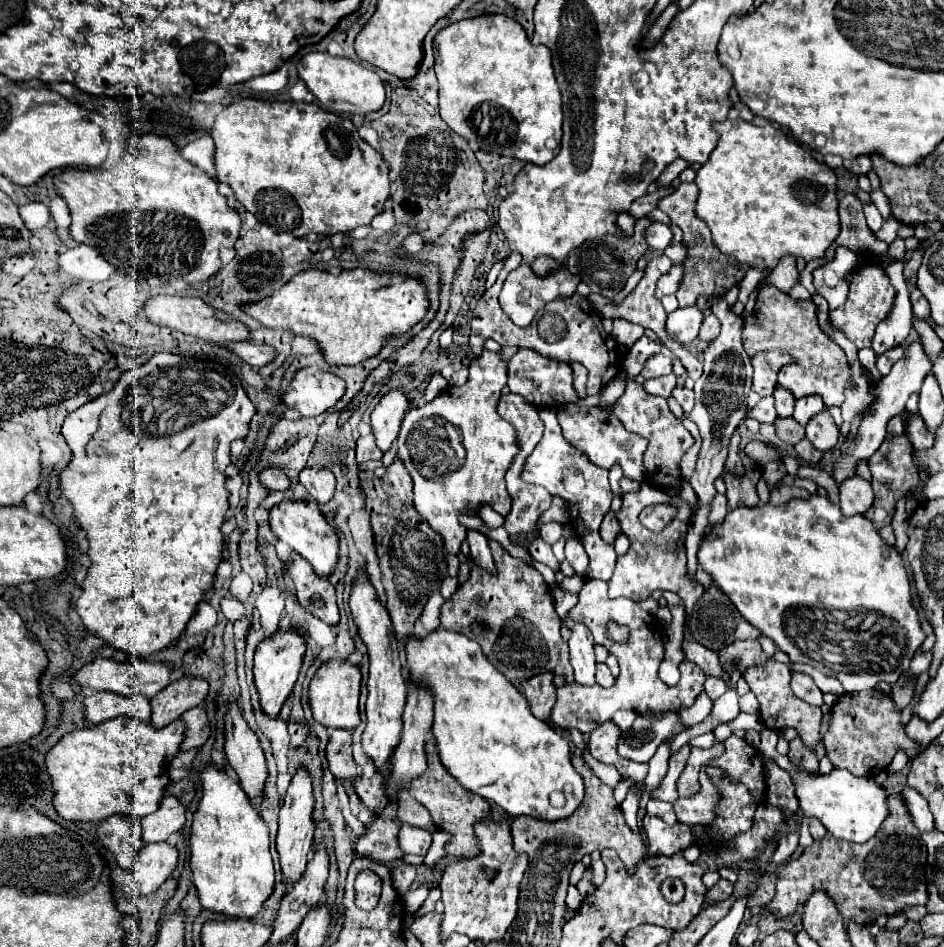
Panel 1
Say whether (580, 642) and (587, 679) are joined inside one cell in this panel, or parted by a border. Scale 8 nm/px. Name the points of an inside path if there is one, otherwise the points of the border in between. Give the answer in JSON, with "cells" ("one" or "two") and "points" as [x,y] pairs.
{"cells":"one","points":[[589,666]]}

